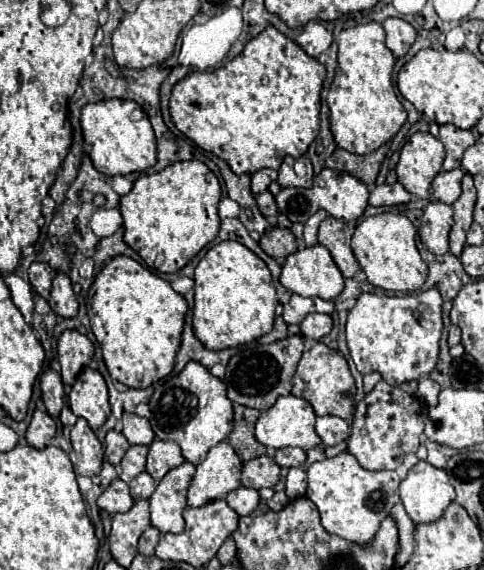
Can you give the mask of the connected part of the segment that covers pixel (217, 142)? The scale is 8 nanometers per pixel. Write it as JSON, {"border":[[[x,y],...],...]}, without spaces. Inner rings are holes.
{"border":[[[267,27],[263,33],[253,37],[245,49],[227,63],[227,67],[213,71],[191,71],[187,77],[177,81],[169,103],[171,119],[183,135],[187,135],[201,149],[221,157],[237,175],[253,175],[263,167],[277,169],[285,155],[295,159],[301,157],[319,133],[323,75],[325,67],[315,57],[305,55],[293,39],[281,35],[275,27]]]}

